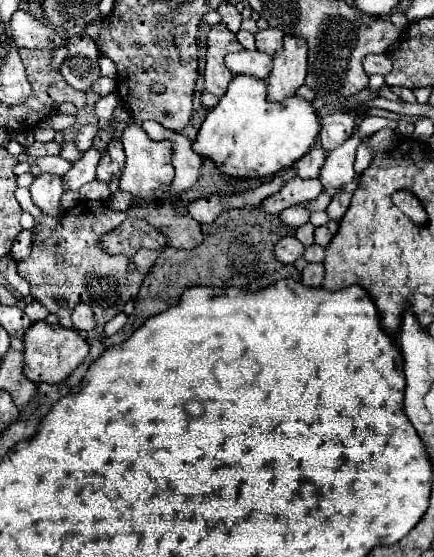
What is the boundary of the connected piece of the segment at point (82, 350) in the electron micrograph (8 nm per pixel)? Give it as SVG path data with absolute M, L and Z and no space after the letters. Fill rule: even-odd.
M47 321L33 323L29 327L29 331L25 333L25 337L23 337L23 345L25 345L23 373L35 385L39 385L39 383L51 383L51 385L61 383L89 355L89 345L87 345L87 341L83 337L79 337L75 331L65 329L61 325L49 325Z

